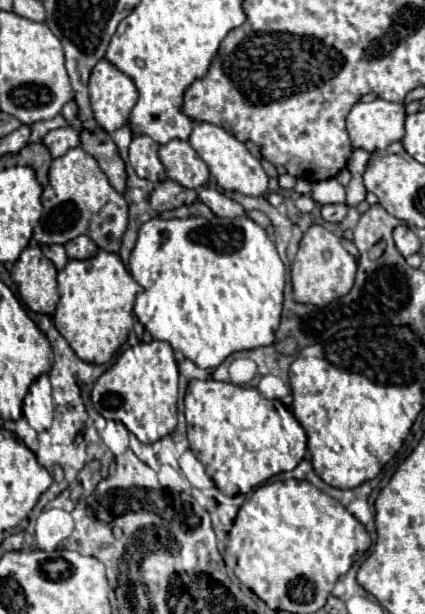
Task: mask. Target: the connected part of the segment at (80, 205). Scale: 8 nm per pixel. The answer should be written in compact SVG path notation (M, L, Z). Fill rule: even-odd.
M79 146L71 148L65 156L55 158L49 168L49 184L41 194L43 214L33 230L39 244L65 244L81 234L89 236L101 250L119 252L119 238L127 230L129 208L117 190L113 190L103 176L97 160L85 154Z

